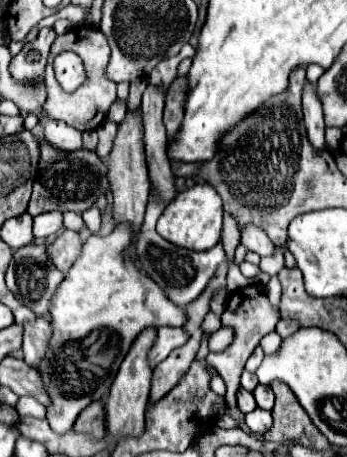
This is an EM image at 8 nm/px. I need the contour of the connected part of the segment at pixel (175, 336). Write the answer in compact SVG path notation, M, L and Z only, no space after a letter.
M159 327L157 341L153 349L149 351L149 363L155 367L163 359L169 357L169 353L177 347L183 347L189 341L189 333L183 327Z

